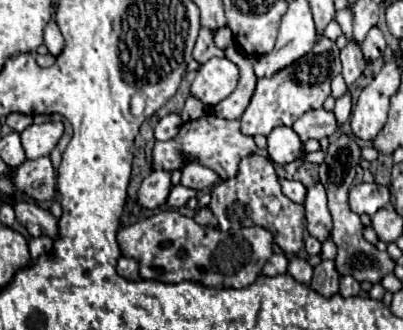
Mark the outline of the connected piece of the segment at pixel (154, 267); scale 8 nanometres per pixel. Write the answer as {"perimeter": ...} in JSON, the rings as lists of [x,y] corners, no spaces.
{"perimeter":[[[163,211],[121,229],[117,243],[123,257],[131,257],[139,263],[141,279],[161,283],[193,281],[215,289],[243,289],[251,285],[273,255],[273,237],[263,227],[253,225],[223,233],[219,229],[197,225],[193,219],[175,211]]]}

